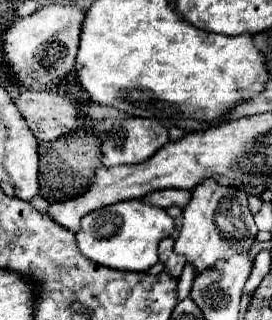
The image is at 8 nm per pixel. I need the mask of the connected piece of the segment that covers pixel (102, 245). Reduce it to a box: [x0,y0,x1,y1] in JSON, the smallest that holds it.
[75,200,173,272]

